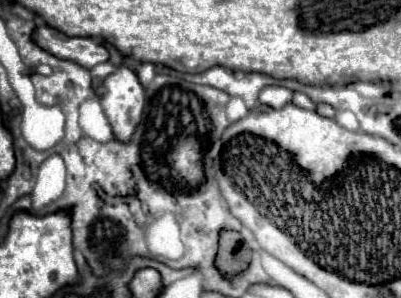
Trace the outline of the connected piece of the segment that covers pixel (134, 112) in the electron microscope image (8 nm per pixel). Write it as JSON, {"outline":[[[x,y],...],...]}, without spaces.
{"outline":[[[126,65],[108,75],[104,79],[104,87],[108,93],[100,97],[100,105],[112,125],[116,139],[128,143],[136,131],[136,125],[142,121],[146,103],[144,87],[140,85],[136,73]]]}

